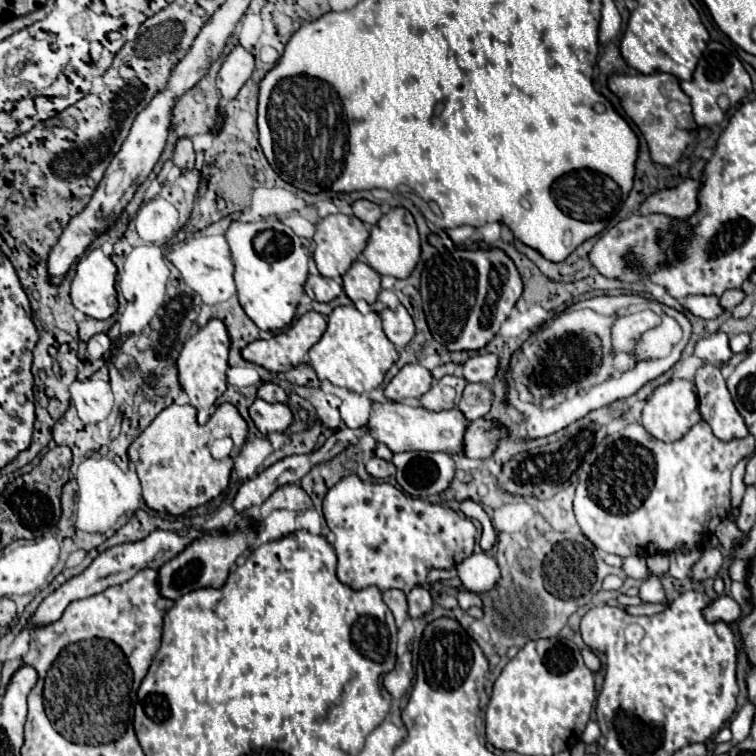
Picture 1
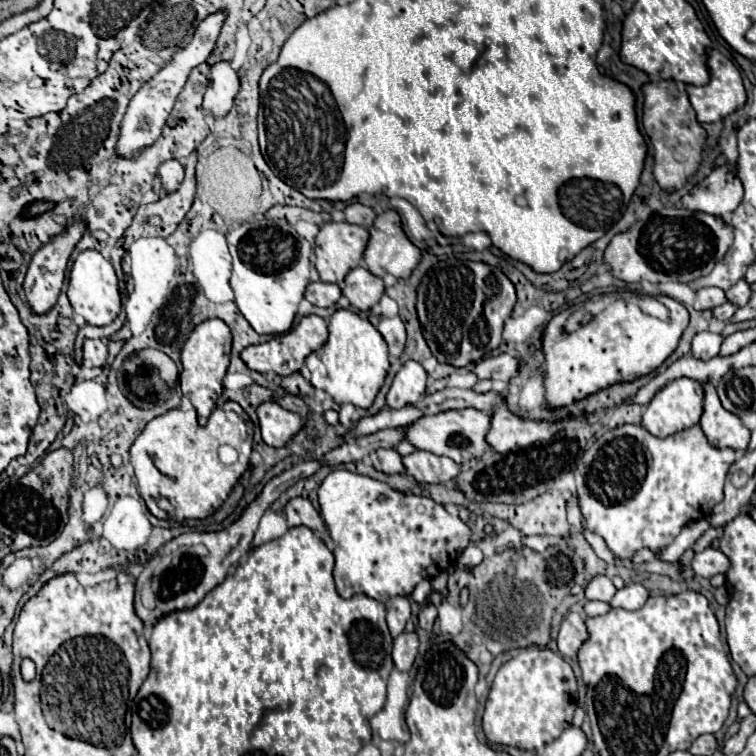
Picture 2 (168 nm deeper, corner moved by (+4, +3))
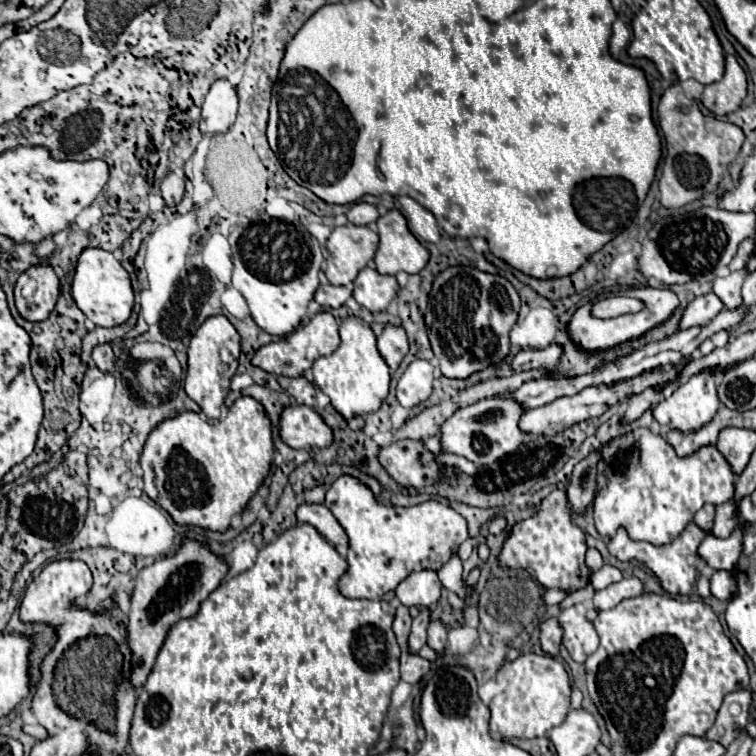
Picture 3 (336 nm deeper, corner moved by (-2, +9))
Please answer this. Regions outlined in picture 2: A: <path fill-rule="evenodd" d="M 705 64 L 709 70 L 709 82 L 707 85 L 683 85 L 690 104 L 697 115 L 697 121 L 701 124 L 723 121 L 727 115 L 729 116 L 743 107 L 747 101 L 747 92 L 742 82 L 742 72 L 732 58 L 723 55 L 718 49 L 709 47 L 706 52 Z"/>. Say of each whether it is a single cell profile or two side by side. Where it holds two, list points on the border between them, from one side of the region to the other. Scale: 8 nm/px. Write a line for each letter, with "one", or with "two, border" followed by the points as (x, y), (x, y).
A: one

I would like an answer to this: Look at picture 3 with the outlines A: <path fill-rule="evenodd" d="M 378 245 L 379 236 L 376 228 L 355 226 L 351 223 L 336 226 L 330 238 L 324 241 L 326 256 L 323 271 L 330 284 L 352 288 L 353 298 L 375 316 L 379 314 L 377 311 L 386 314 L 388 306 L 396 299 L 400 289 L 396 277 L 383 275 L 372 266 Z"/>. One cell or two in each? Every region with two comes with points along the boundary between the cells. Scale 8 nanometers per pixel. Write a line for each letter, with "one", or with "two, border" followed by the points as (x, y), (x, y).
A: two, border (371, 265), (365, 266), (355, 276), (352, 287)

